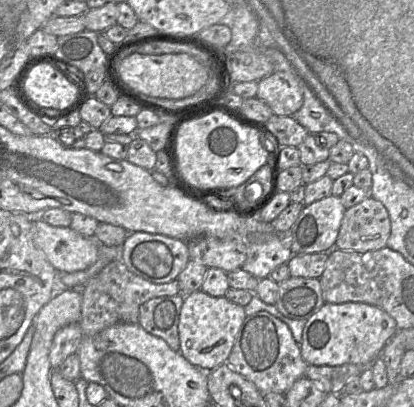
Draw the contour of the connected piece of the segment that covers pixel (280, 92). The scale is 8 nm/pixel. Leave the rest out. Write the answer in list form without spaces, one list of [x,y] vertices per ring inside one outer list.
[[[274,71],[257,81],[256,97],[278,116],[293,116],[303,104],[303,94],[292,74]]]

